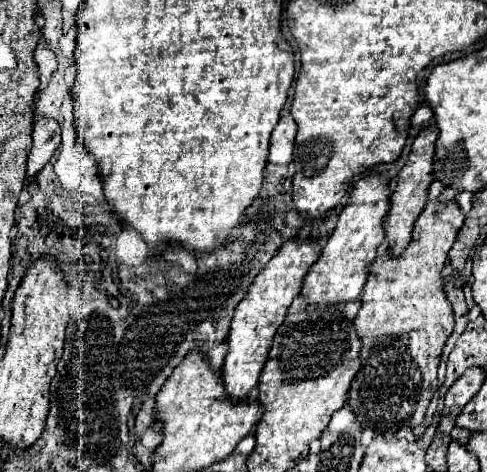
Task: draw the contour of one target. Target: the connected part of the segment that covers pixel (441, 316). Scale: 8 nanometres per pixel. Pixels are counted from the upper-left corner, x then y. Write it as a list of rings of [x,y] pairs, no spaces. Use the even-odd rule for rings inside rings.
[[[431,200],[415,222],[411,244],[397,258],[391,258],[387,250],[381,250],[371,266],[369,280],[363,288],[363,306],[355,318],[355,330],[363,340],[361,370],[349,390],[349,404],[363,428],[371,426],[375,432],[393,434],[403,426],[415,428],[425,418],[427,406],[437,390],[441,352],[447,338],[453,334],[453,308],[443,290],[441,270],[445,268],[447,254],[463,226],[463,220],[465,216],[455,200]]]

